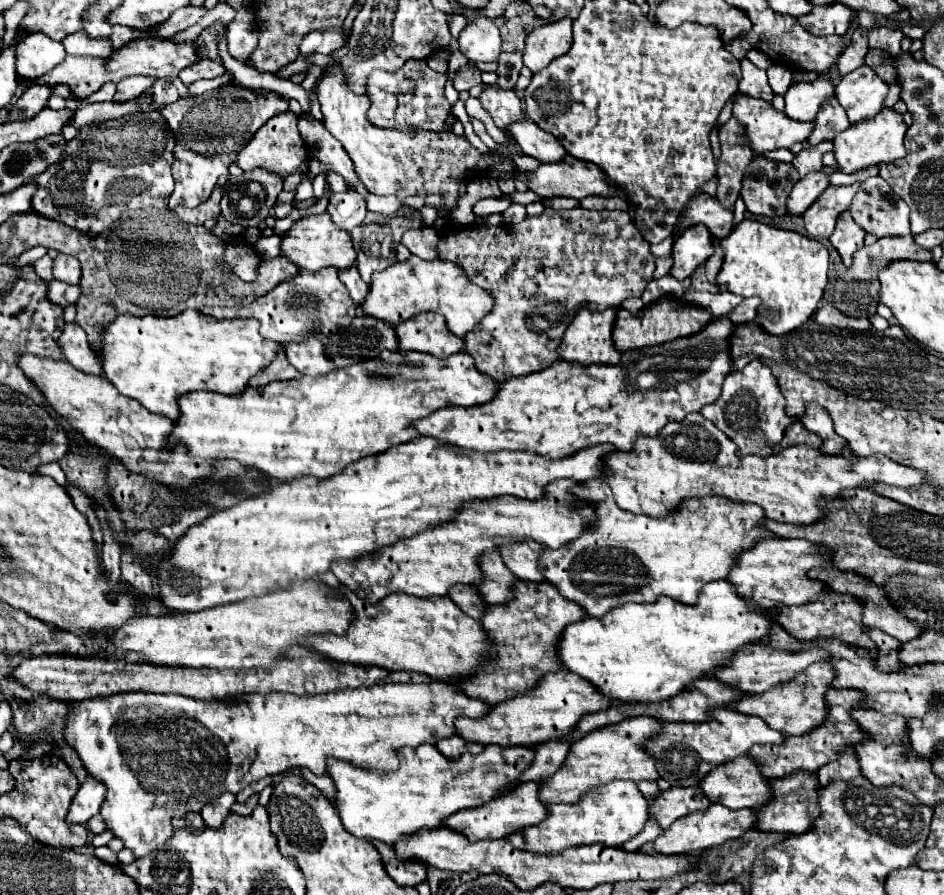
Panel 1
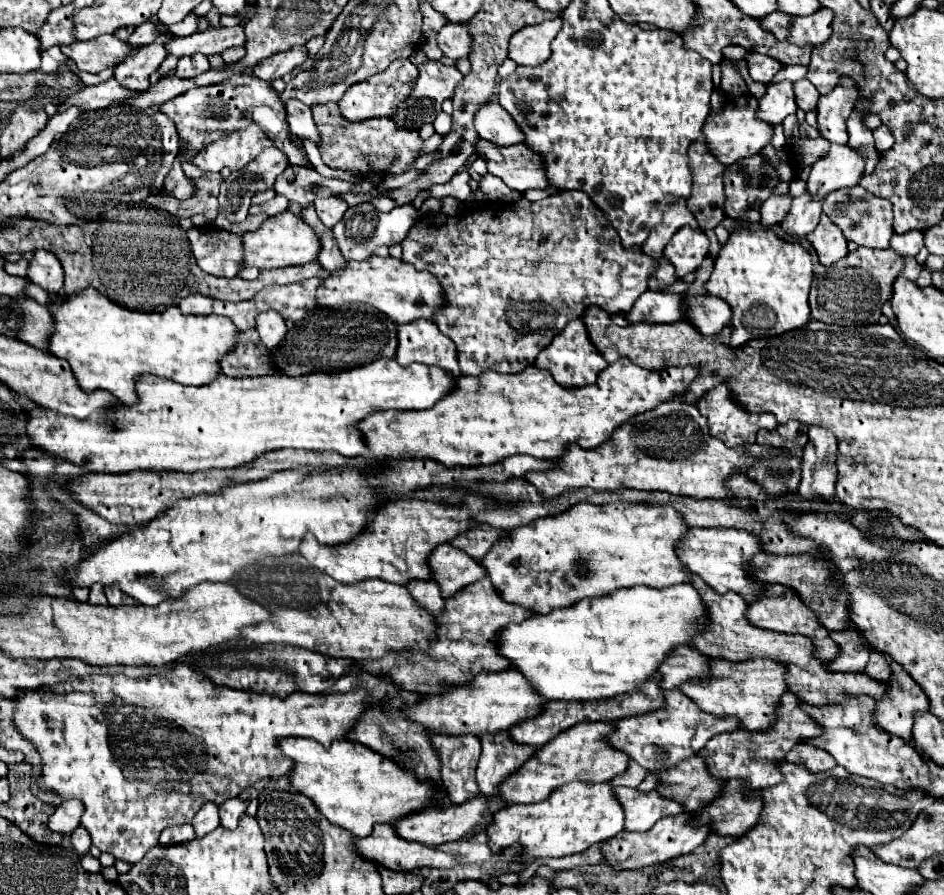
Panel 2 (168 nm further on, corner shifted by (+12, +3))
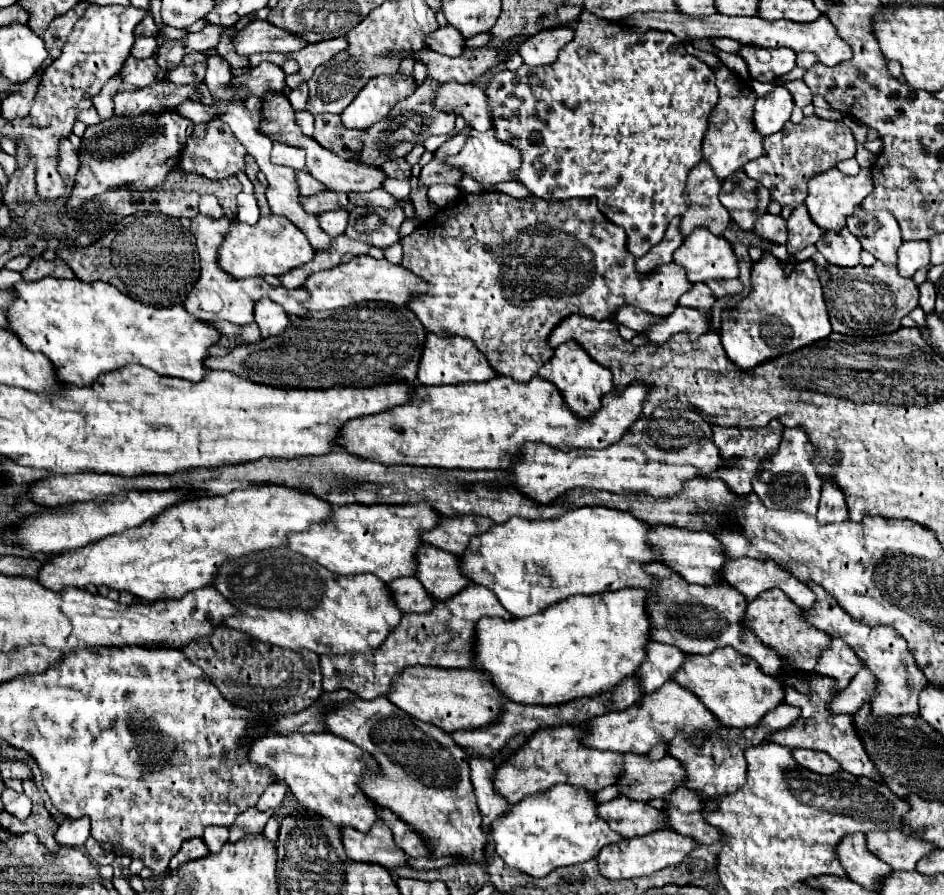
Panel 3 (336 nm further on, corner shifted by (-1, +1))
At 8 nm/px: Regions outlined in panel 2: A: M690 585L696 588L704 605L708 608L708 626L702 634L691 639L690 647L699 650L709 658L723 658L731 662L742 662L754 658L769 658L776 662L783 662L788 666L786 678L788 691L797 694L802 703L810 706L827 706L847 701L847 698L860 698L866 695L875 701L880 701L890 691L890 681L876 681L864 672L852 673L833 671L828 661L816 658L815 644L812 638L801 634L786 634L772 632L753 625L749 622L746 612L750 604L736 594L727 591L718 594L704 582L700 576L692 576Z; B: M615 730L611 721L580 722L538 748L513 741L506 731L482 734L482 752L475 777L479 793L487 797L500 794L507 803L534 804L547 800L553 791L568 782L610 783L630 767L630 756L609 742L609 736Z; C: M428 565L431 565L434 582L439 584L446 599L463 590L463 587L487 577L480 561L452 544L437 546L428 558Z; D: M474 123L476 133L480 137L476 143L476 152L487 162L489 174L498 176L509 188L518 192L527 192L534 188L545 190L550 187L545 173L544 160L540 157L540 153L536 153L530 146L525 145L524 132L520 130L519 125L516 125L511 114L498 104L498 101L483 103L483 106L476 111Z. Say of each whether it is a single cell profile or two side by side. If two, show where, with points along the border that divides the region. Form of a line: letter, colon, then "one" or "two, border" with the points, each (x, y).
A: one
B: two, border (537, 748), (529, 759), (498, 785), (498, 793)
C: one
D: two, border (480, 139), (487, 139), (497, 145), (513, 145), (516, 142), (523, 143)

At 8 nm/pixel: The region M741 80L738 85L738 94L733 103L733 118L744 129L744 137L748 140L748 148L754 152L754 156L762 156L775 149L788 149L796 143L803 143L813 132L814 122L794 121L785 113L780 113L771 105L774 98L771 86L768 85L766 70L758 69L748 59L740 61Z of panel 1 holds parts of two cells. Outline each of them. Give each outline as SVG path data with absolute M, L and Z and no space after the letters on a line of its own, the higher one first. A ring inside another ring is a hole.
M746 58L740 61L740 67L742 77L738 85L738 94L771 102L774 94L771 86L768 85L766 70L758 69Z
M736 94L733 103L733 118L740 123L744 129L744 137L748 140L748 148L754 152L754 156L762 156L775 149L788 149L796 143L803 143L813 132L814 122L794 121L789 119L785 113L780 113L764 99Z

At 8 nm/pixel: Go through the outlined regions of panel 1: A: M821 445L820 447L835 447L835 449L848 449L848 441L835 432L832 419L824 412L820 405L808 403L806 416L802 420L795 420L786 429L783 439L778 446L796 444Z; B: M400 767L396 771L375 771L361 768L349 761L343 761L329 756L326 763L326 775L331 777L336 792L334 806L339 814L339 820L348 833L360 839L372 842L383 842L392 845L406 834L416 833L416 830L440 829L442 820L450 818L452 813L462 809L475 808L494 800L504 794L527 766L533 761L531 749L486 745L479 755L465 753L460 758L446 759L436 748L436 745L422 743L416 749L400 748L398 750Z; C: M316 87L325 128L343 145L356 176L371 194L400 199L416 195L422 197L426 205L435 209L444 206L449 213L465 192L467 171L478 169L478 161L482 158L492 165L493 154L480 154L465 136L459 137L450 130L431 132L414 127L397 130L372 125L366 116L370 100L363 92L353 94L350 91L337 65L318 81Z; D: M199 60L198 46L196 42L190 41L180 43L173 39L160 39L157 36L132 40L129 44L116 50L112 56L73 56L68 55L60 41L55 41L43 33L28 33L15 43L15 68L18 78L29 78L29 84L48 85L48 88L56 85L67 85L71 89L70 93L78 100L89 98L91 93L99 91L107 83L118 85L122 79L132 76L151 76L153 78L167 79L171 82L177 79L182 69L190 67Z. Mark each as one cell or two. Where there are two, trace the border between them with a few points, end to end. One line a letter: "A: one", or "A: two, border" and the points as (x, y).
A: two, border (800, 420), (809, 430), (819, 436), (821, 444)
B: one
C: one
D: two, border (67, 55), (48, 72), (30, 79)

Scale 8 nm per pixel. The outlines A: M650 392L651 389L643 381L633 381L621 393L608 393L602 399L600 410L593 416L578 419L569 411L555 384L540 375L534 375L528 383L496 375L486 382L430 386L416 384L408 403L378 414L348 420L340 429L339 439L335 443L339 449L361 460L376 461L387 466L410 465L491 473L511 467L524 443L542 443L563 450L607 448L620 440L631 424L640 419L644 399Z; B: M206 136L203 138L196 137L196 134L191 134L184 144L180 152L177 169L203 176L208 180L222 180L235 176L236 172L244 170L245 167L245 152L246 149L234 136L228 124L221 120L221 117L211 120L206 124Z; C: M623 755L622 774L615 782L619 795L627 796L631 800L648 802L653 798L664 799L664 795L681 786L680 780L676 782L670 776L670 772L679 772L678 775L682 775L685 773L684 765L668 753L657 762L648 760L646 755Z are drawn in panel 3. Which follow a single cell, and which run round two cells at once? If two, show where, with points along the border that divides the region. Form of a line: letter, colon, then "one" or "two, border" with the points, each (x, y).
A: one
B: one
C: one

